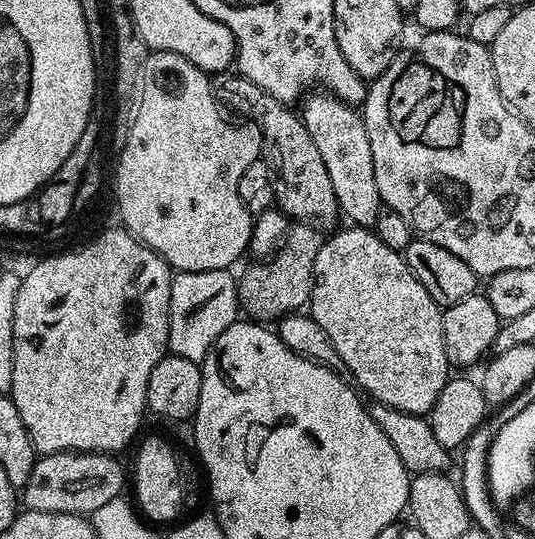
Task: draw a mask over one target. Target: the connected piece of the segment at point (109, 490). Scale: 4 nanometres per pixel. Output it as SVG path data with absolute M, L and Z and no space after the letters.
M51 452L42 455L23 489L23 504L30 512L66 512L85 516L122 495L127 472L112 455L103 452Z

